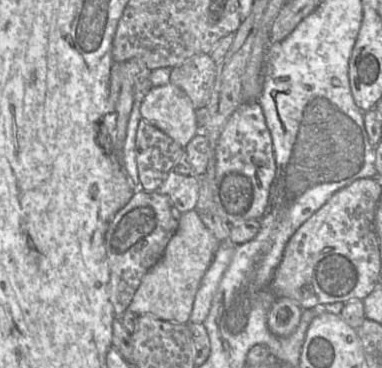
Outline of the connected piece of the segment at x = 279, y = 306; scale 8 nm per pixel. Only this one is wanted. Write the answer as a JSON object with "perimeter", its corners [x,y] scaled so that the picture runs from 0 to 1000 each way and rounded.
{"perimeter":[[[754,810],[723,813],[699,856],[699,886],[725,916],[754,916],[777,891],[793,840]]]}

